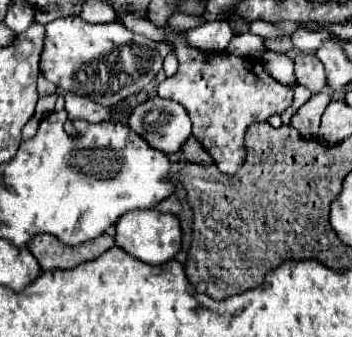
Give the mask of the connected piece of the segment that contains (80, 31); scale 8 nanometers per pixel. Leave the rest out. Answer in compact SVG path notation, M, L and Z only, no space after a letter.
M61 17L45 25L45 45L39 69L47 81L61 91L87 95L101 105L115 105L129 95L139 93L159 71L165 55L173 49L167 41L151 41L135 35L121 23L93 25L81 17Z

